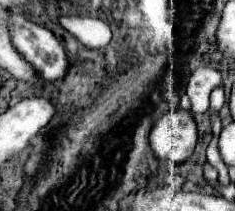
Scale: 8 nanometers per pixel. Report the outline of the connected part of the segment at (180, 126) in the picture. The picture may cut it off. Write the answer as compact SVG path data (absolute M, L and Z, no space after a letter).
M175 109L165 113L151 129L149 145L155 155L169 163L179 165L191 157L197 143L197 125L191 111Z

